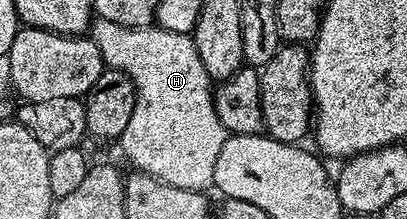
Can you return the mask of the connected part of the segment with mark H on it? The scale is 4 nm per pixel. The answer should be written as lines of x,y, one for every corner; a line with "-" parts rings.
92,20
89,36
97,43
103,56
103,64
108,69
116,69
135,84
135,106
133,116
125,126
121,138
123,153
132,161
134,168
141,173
156,177
165,185
182,189
206,190
213,182
213,167
217,167
217,155
229,136
227,129
215,110
215,95
211,76
201,64
197,55
195,38
189,33
165,31
158,27
121,27
121,23

